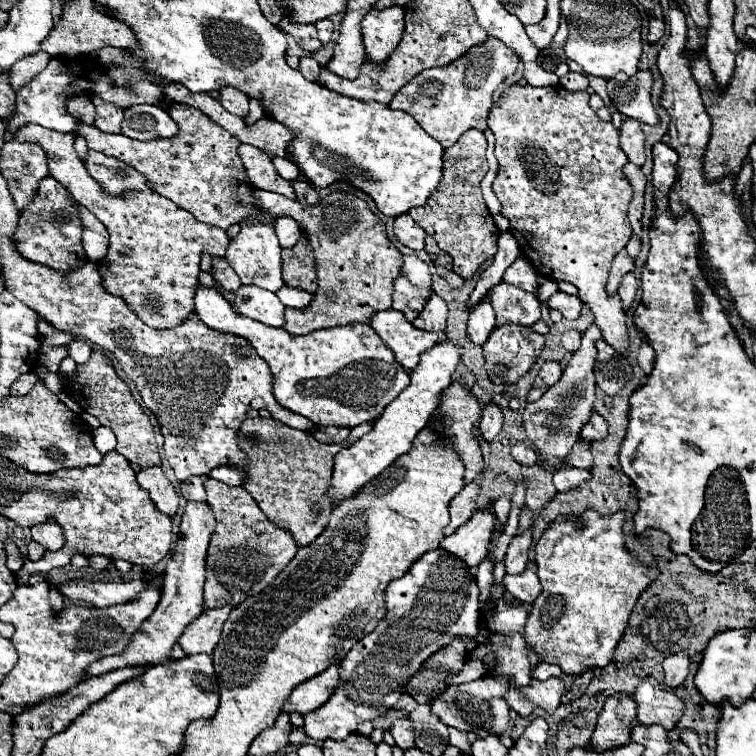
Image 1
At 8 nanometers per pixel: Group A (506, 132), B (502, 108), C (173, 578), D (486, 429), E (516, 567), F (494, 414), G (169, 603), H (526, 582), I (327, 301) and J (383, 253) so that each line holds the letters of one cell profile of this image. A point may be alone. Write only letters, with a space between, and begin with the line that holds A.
A B
C G
D F
E
H
I J

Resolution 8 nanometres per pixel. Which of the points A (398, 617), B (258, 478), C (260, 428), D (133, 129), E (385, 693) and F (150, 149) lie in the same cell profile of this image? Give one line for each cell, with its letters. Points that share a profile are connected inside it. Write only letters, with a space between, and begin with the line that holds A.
A E
B C
D
F

